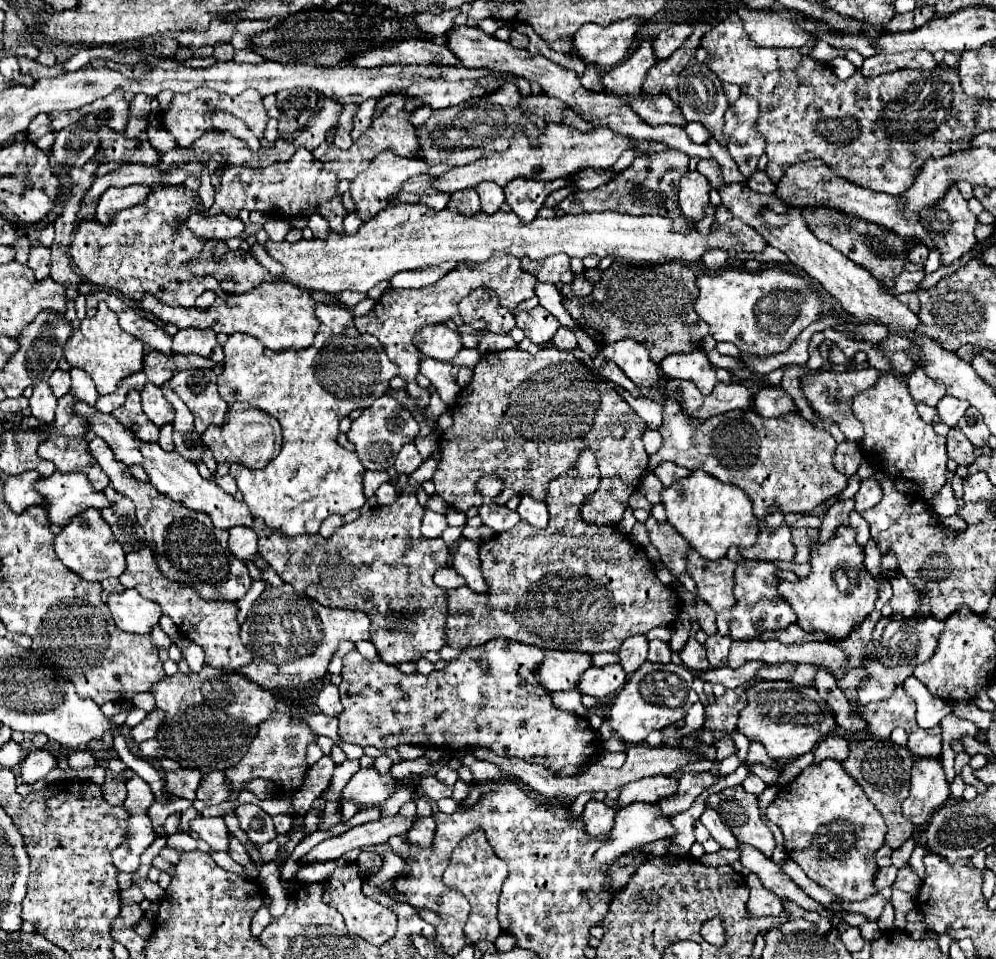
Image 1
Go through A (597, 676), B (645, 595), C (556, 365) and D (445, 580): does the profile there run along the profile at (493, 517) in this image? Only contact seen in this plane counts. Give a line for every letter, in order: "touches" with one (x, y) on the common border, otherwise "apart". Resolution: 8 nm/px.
A: apart
B: touches (508, 529)
C: touches (499, 504)
D: apart

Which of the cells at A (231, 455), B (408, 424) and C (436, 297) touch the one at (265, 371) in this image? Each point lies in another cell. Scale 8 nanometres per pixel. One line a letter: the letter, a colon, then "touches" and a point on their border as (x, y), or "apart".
A: touches (279, 425)
B: touches (359, 460)
C: touches (386, 354)

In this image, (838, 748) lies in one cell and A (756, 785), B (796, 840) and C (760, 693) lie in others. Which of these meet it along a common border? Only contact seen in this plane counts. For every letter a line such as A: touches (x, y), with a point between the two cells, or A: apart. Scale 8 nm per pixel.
A: apart
B: touches (826, 759)
C: touches (822, 738)

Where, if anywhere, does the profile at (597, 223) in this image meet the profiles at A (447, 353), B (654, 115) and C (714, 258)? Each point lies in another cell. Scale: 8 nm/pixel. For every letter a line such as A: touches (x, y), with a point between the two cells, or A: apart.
A: apart
B: apart
C: touches (714, 249)

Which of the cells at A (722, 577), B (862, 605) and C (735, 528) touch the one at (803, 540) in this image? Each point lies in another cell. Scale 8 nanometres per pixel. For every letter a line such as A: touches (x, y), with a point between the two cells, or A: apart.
A: apart
B: touches (810, 550)
C: apart

